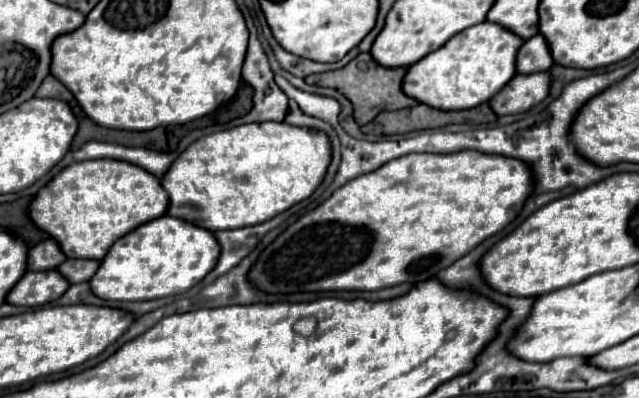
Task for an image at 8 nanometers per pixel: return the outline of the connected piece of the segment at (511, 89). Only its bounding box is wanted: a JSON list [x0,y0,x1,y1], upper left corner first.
[489,72,549,116]

